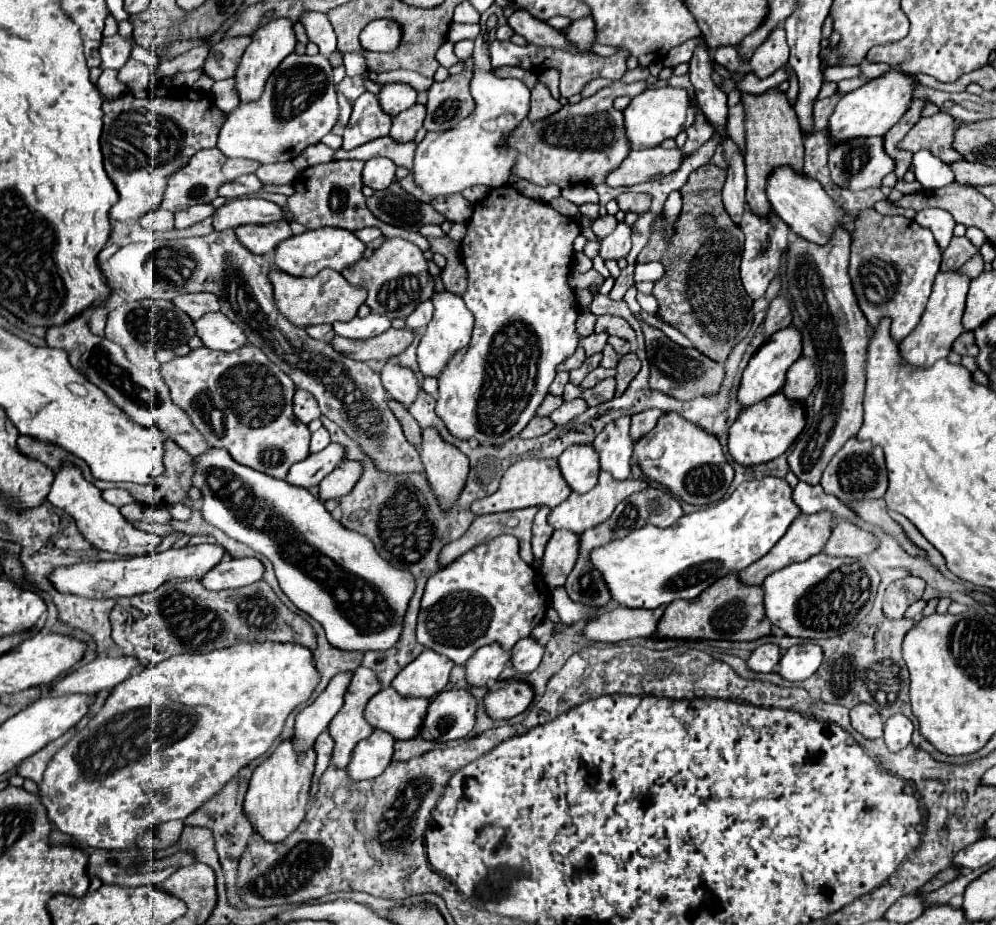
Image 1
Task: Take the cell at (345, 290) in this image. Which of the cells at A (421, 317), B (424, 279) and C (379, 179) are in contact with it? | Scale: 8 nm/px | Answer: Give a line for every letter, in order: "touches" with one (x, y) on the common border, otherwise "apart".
A: apart
B: touches (355, 285)
C: apart

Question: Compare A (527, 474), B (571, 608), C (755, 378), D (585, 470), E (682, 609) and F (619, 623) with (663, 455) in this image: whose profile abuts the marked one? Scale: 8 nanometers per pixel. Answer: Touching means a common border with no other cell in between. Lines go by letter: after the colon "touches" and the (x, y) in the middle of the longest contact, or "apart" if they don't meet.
A: apart
B: apart
C: apart
D: apart
E: apart
F: apart

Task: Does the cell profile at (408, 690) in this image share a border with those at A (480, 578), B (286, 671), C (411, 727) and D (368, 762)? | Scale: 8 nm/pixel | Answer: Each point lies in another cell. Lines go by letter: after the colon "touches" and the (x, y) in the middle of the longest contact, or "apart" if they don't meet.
A: touches (441, 654)
B: apart
C: touches (408, 696)
D: apart

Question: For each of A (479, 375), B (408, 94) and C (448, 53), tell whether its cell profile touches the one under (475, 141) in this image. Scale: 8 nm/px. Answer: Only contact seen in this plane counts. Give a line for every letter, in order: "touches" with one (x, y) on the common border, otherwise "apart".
A: touches (498, 186)
B: apart
C: apart

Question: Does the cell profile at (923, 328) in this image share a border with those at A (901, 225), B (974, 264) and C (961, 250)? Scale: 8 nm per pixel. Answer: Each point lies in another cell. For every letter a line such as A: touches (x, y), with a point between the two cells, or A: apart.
A: touches (925, 306)
B: touches (965, 273)
C: touches (950, 270)

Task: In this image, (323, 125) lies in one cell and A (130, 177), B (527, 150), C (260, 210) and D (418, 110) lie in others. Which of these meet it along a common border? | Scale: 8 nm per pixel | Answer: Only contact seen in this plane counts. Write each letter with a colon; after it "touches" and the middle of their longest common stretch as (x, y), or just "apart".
A: touches (219, 131)
B: apart
C: apart
D: apart

